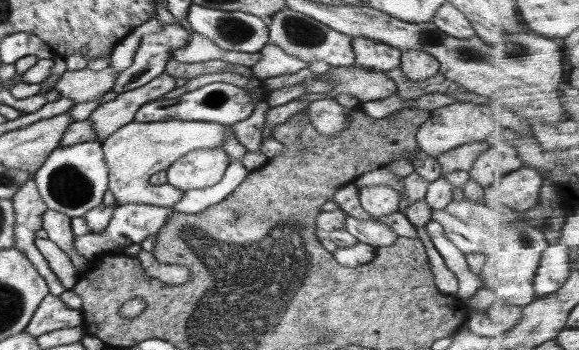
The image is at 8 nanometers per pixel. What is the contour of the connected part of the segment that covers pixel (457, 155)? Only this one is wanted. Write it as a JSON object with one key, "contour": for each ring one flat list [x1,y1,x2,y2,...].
{"contour":[[486,141,466,143,441,153,436,159,440,164,442,175,450,174,455,170,469,171,479,153,487,151,490,145]]}

